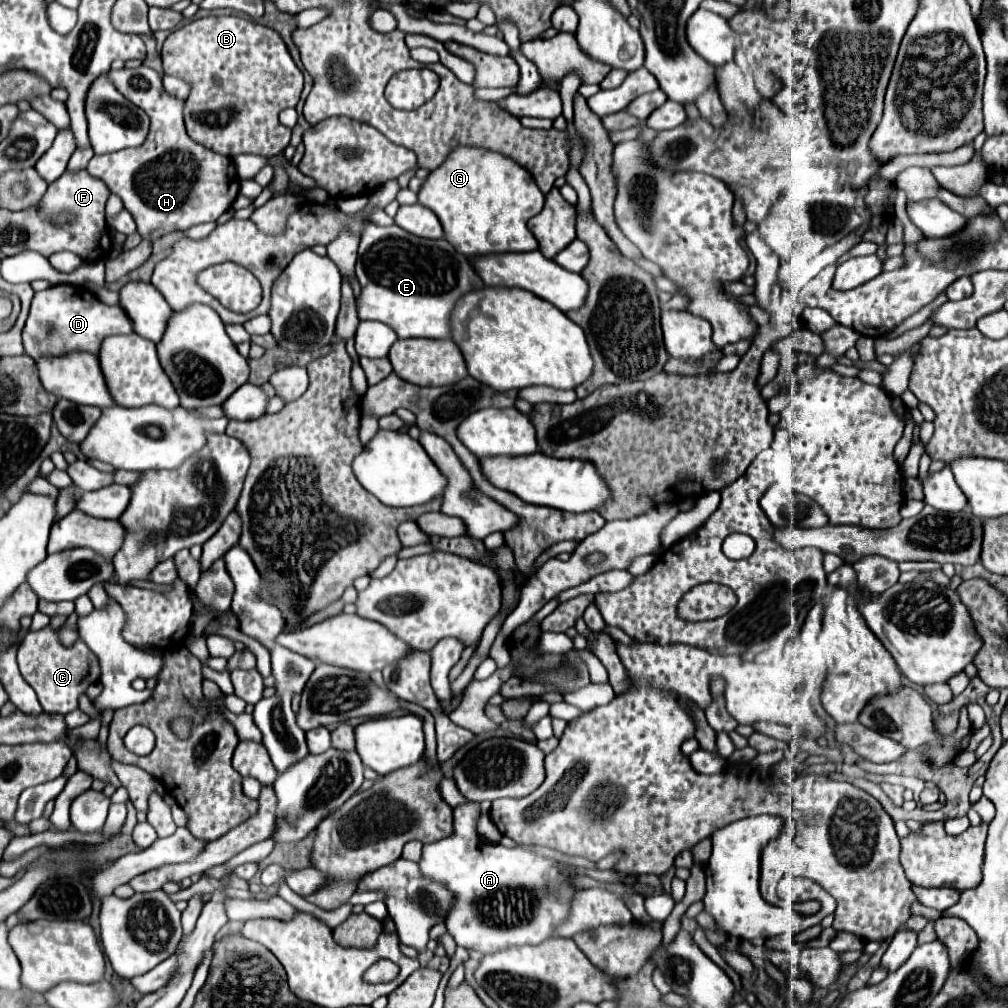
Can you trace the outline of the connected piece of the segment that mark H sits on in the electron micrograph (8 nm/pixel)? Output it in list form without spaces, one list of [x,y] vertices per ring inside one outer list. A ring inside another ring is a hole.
[[[141,65],[137,69],[111,71],[109,75],[111,75],[111,81],[115,83],[115,87],[121,91],[121,95],[149,115],[151,125],[149,125],[149,143],[143,143],[143,145],[133,147],[133,149],[123,149],[117,153],[93,155],[93,159],[87,165],[89,175],[101,179],[113,195],[121,197],[125,209],[135,219],[137,231],[141,235],[139,247],[135,247],[133,251],[122,251],[115,259],[105,262],[105,281],[107,283],[117,281],[119,277],[123,277],[129,271],[143,265],[147,261],[147,257],[151,255],[153,241],[159,239],[161,235],[165,235],[169,231],[185,231],[185,229],[199,225],[199,223],[217,221],[231,207],[231,203],[235,201],[235,197],[239,193],[239,177],[237,177],[233,161],[229,157],[219,155],[215,151],[209,151],[209,149],[201,147],[199,143],[193,143],[193,139],[189,139],[185,125],[183,125],[183,101],[179,101],[173,95],[167,95],[163,91],[159,73]]]

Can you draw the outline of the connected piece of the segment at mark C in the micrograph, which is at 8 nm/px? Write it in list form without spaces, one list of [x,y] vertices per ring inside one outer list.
[[[45,627],[35,633],[27,633],[23,639],[19,651],[17,651],[17,663],[19,671],[25,677],[25,681],[35,689],[39,703],[43,711],[47,713],[69,713],[77,709],[77,697],[87,691],[91,683],[95,683],[101,675],[97,657],[81,643],[81,639],[73,647],[63,647],[59,643],[57,631],[51,627]]]

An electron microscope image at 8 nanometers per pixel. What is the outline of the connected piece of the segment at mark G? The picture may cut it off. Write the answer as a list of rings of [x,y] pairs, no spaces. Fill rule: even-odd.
[[[461,145],[429,173],[417,195],[419,203],[433,209],[441,225],[445,225],[445,239],[455,251],[461,251],[461,255],[475,257],[537,249],[537,239],[527,229],[527,219],[541,213],[545,195],[527,169],[511,157],[483,147]]]

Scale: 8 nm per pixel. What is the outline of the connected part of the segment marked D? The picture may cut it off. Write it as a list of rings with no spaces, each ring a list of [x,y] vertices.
[[[53,285],[45,291],[35,293],[31,311],[23,329],[25,353],[33,359],[43,355],[63,355],[67,351],[89,351],[99,353],[101,341],[109,335],[131,333],[131,321],[119,305],[105,305],[89,289],[77,285]]]

